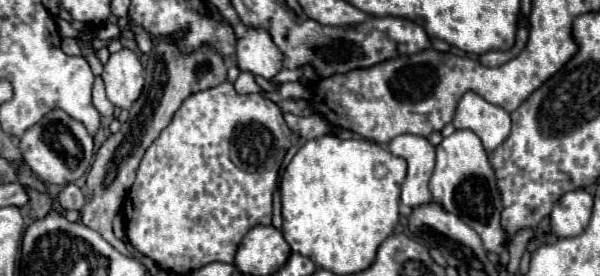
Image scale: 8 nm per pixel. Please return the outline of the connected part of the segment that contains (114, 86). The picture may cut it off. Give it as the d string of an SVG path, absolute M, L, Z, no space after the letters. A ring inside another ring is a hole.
M131 49L111 53L103 69L103 81L107 99L119 109L129 109L143 89L143 67L139 57Z

